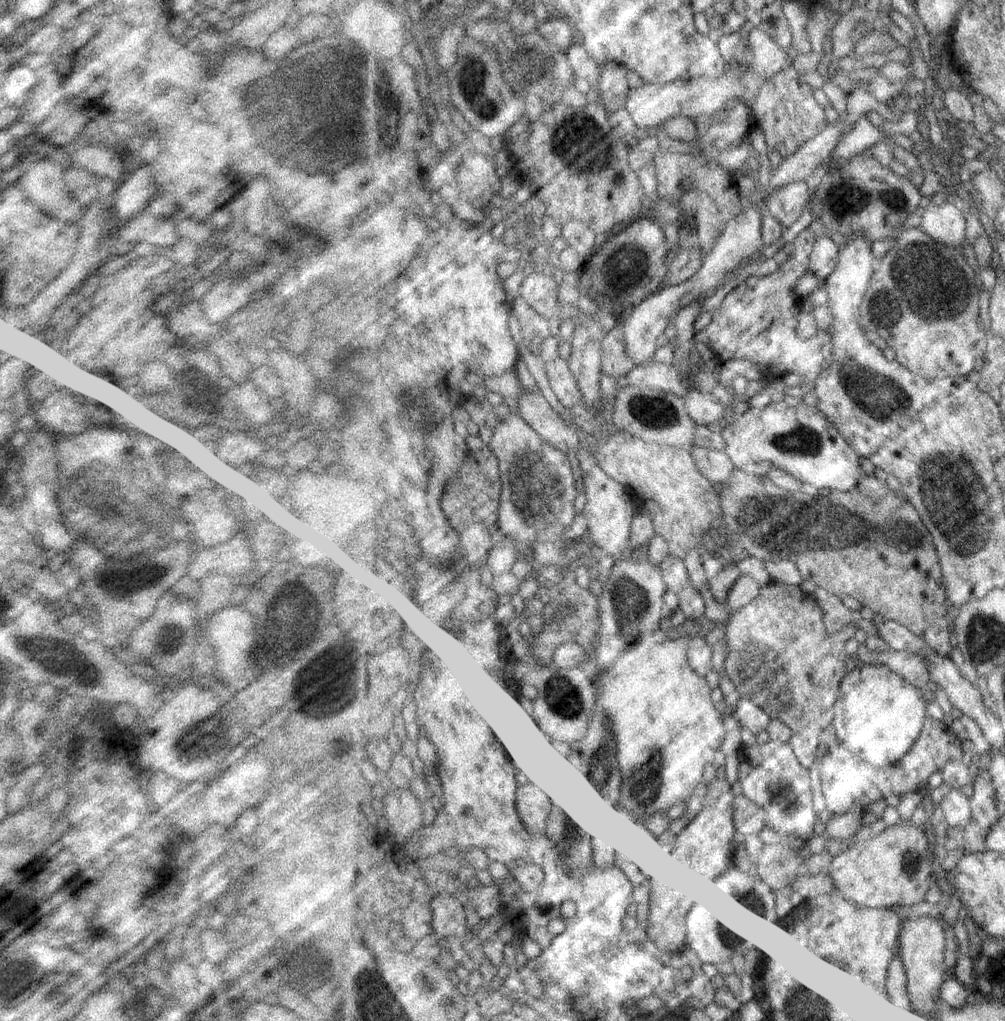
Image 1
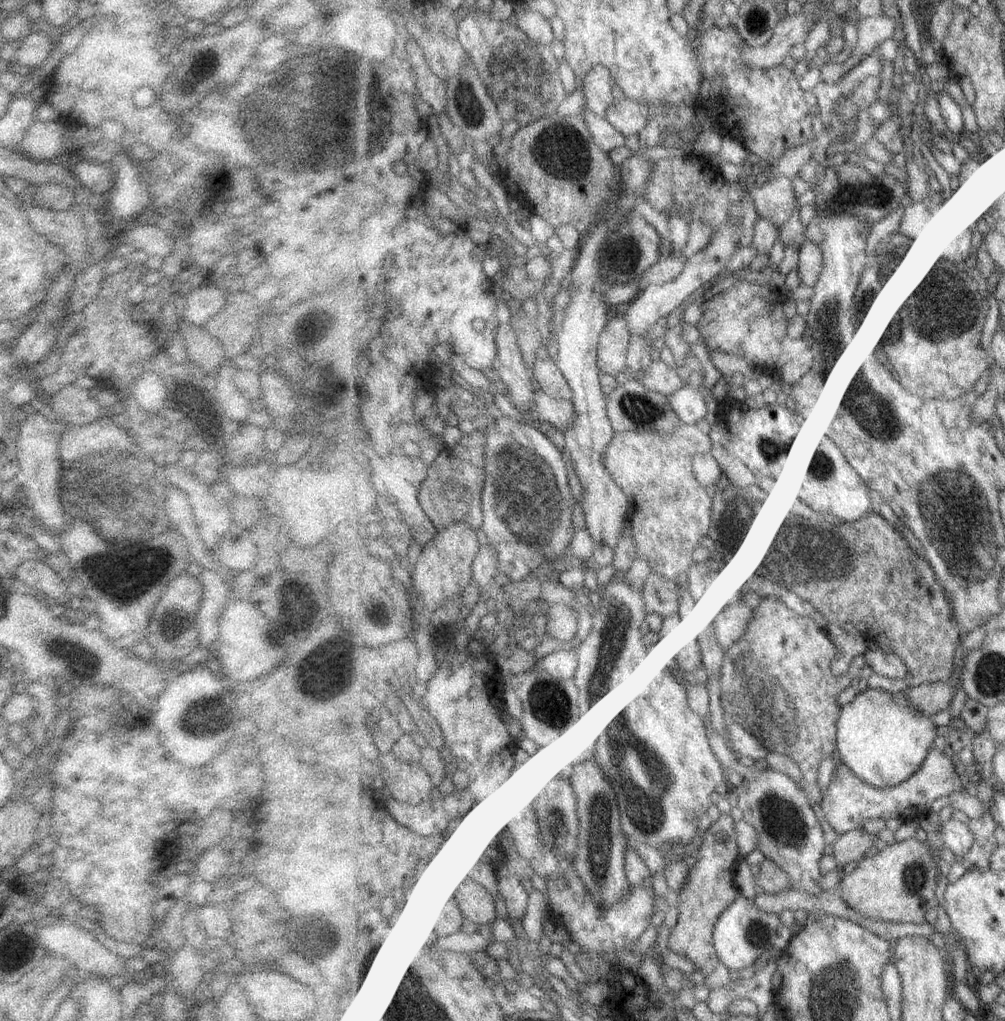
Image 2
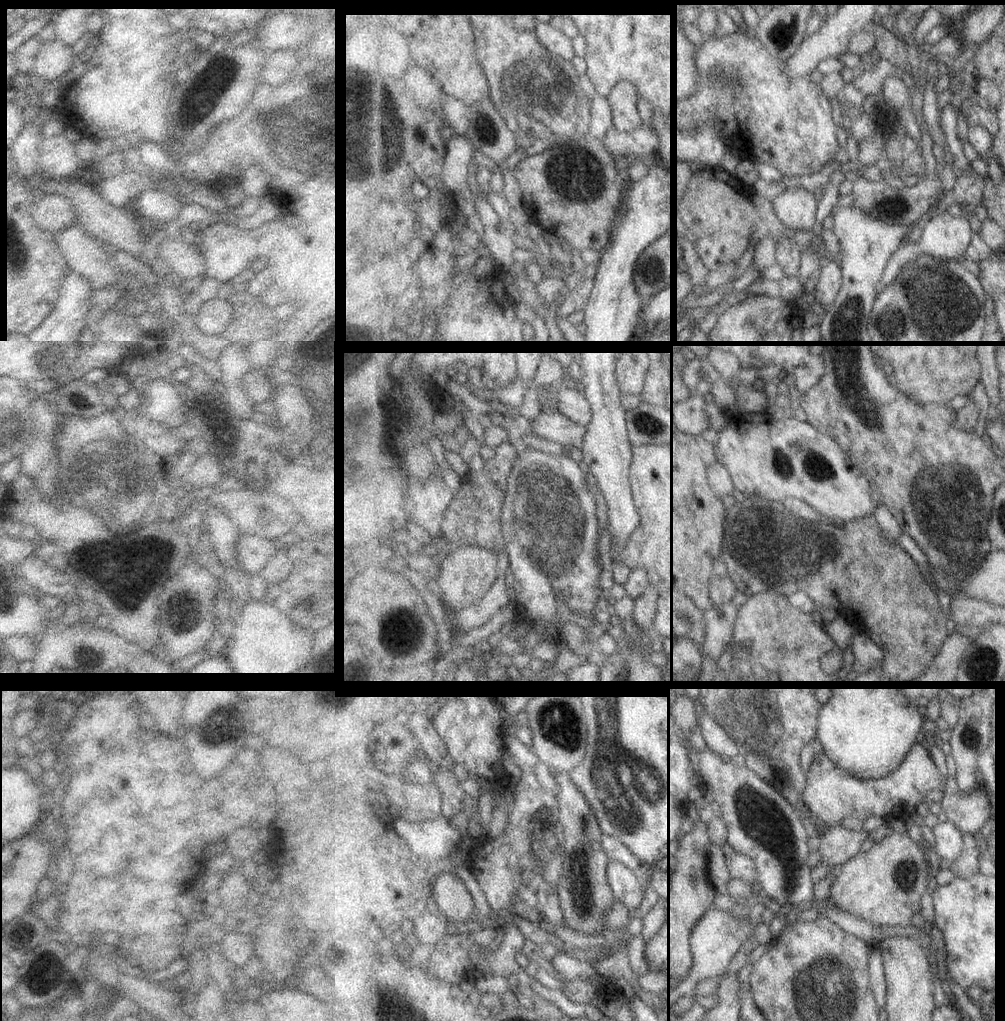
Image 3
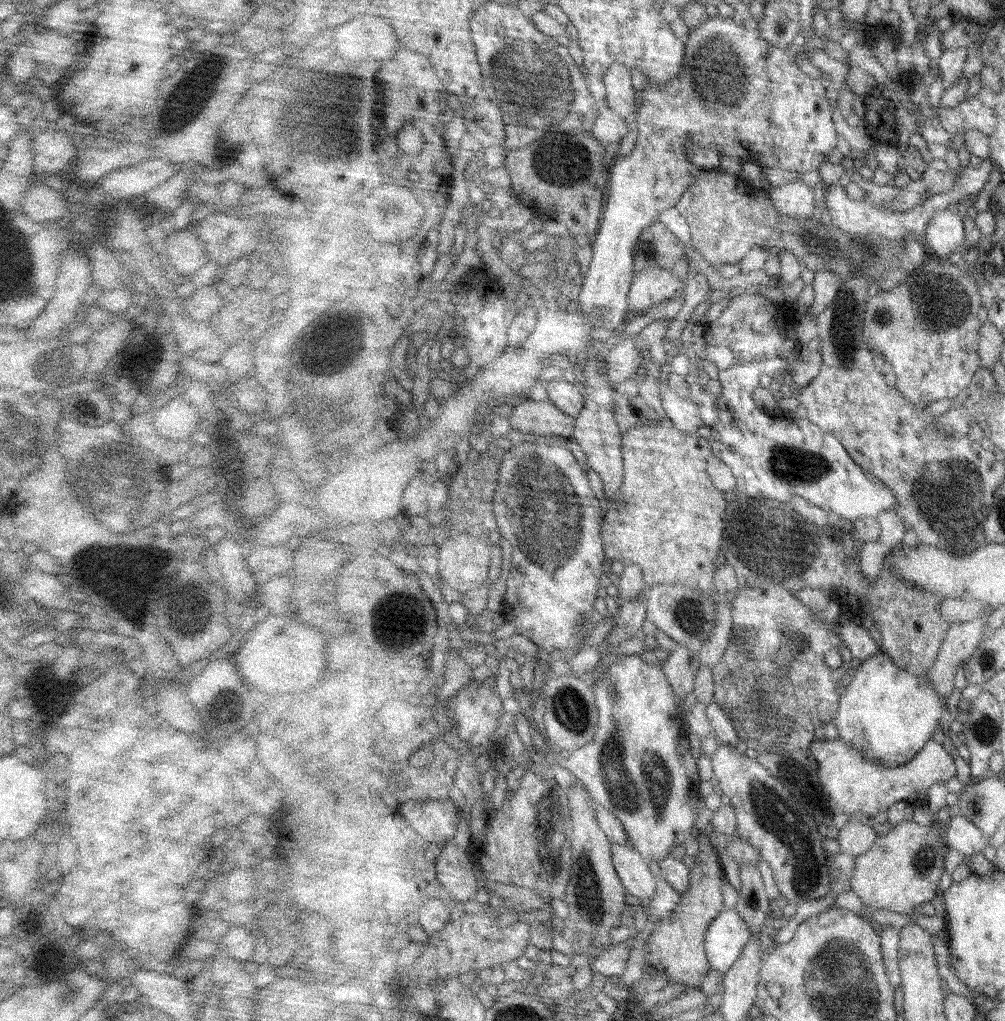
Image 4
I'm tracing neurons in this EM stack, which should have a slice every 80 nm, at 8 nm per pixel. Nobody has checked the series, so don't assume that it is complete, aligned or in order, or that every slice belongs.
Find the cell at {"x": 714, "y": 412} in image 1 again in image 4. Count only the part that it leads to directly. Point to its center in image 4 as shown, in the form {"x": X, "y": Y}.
{"x": 683, "y": 412}

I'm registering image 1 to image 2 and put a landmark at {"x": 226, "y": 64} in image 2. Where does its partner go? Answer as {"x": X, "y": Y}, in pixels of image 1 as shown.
{"x": 240, "y": 55}

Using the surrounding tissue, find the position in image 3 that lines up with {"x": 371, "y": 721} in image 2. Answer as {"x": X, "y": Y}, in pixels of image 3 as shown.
{"x": 376, "y": 743}

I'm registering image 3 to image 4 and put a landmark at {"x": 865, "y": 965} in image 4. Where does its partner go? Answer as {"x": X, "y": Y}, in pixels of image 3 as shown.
{"x": 855, "y": 973}

